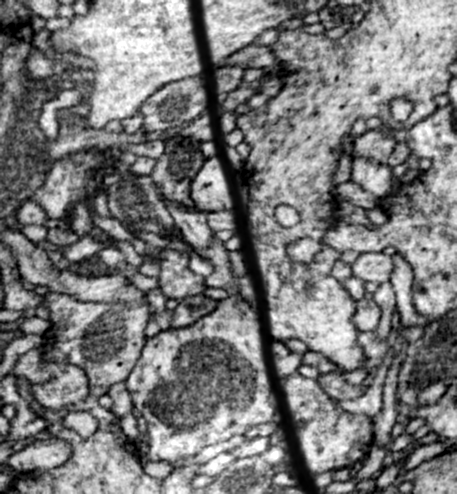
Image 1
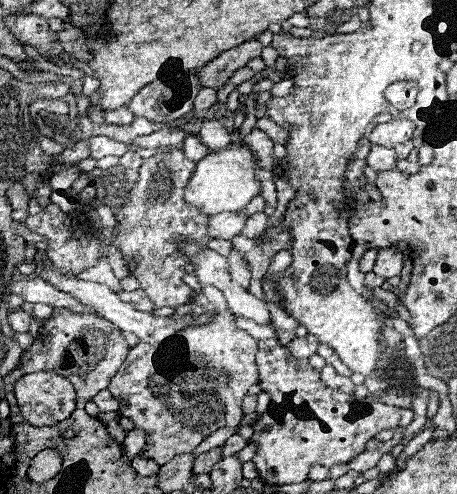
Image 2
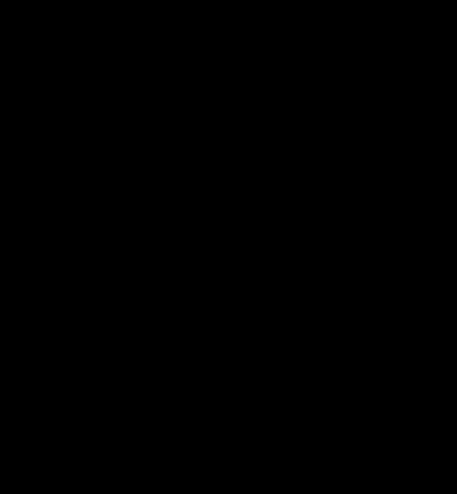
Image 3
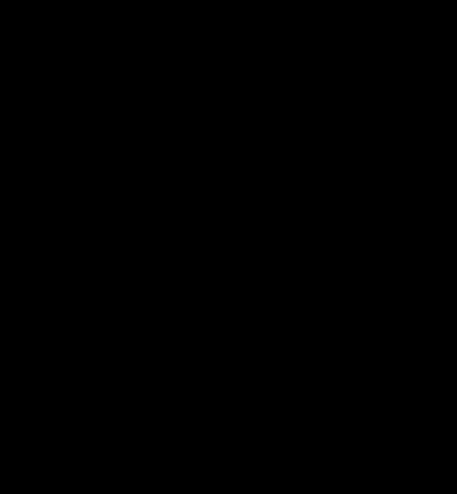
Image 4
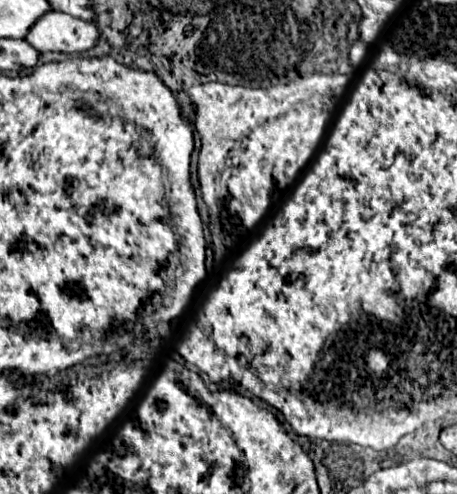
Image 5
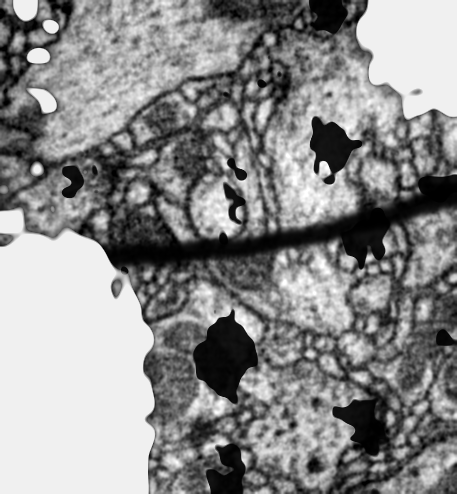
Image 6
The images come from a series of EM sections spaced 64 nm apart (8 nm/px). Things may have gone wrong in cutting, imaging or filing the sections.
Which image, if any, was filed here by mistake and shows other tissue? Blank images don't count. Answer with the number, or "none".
5

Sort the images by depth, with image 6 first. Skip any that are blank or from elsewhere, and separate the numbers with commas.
6, 1, 2

